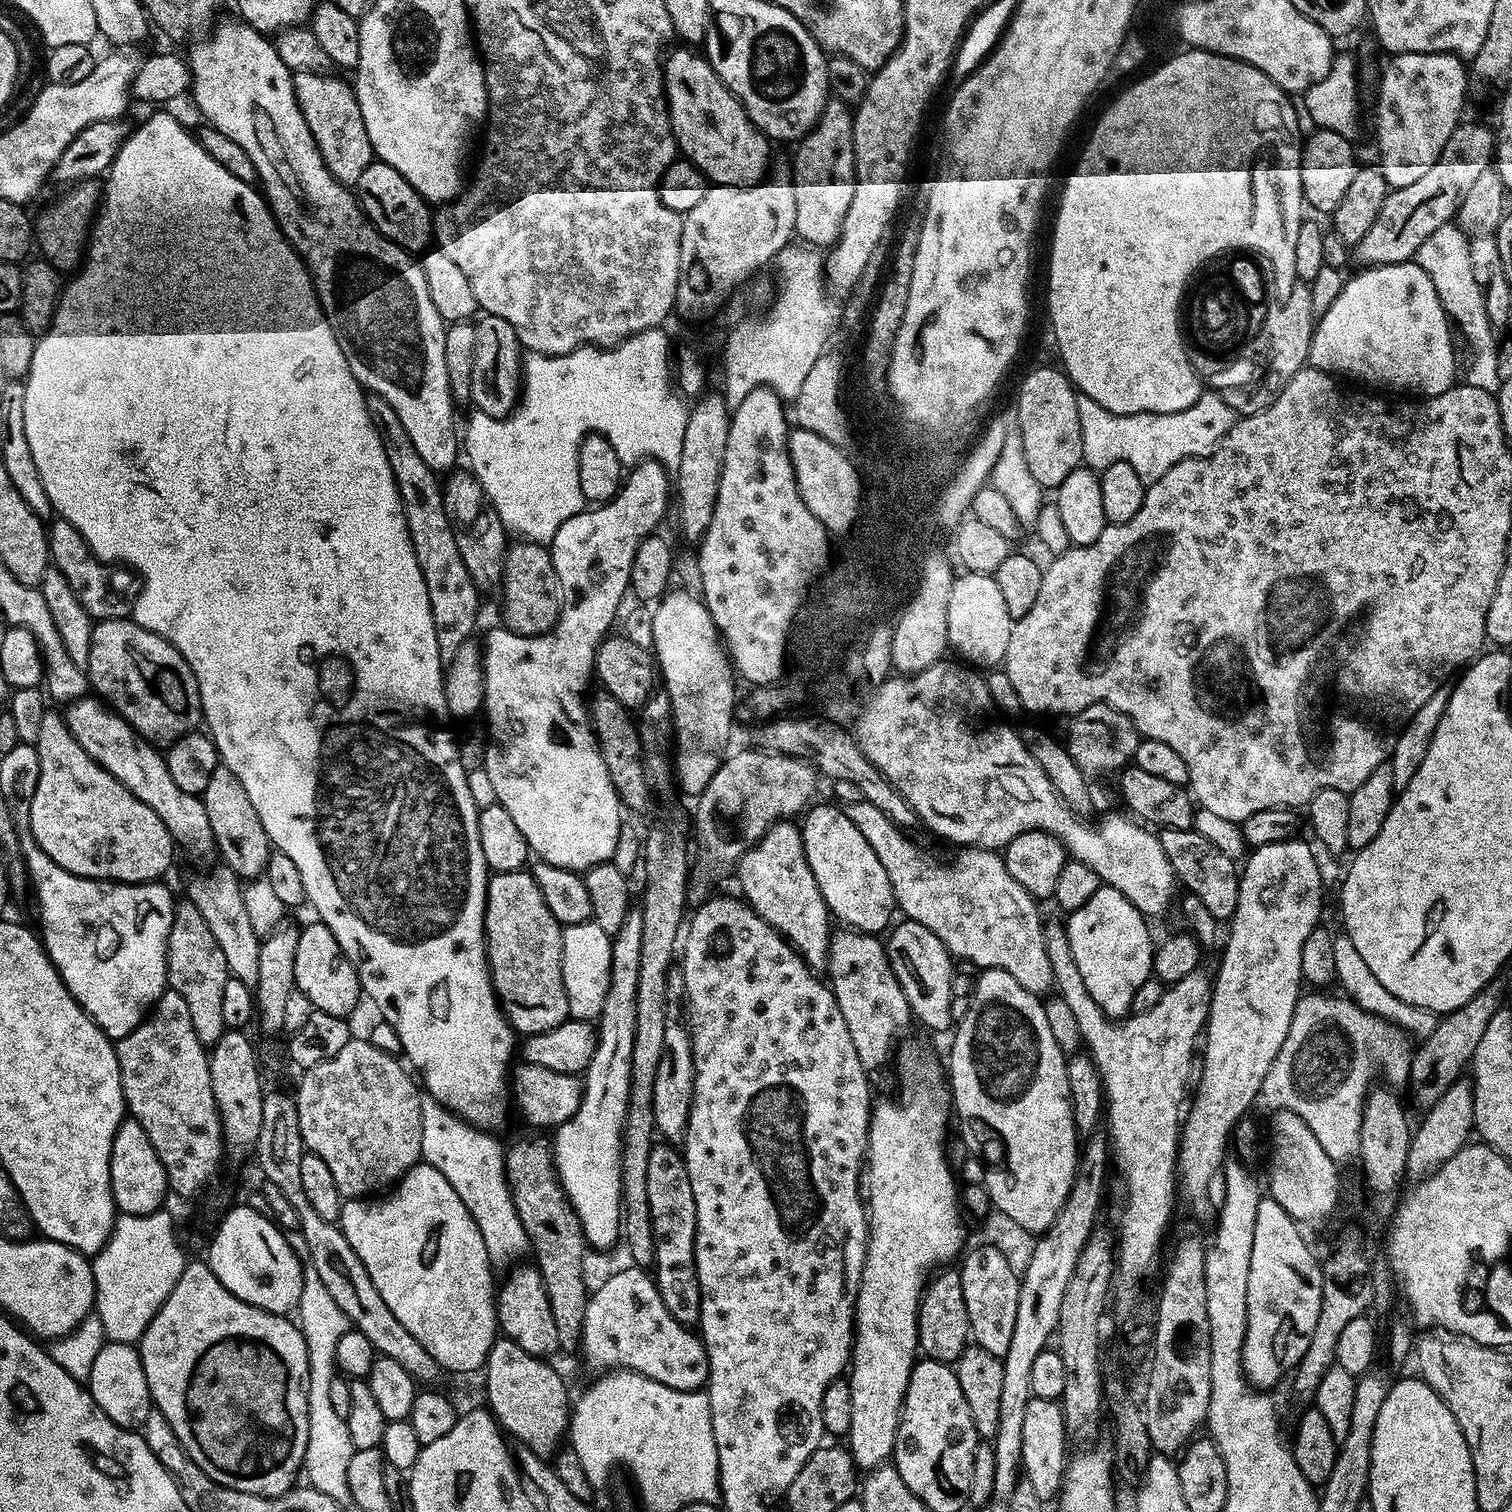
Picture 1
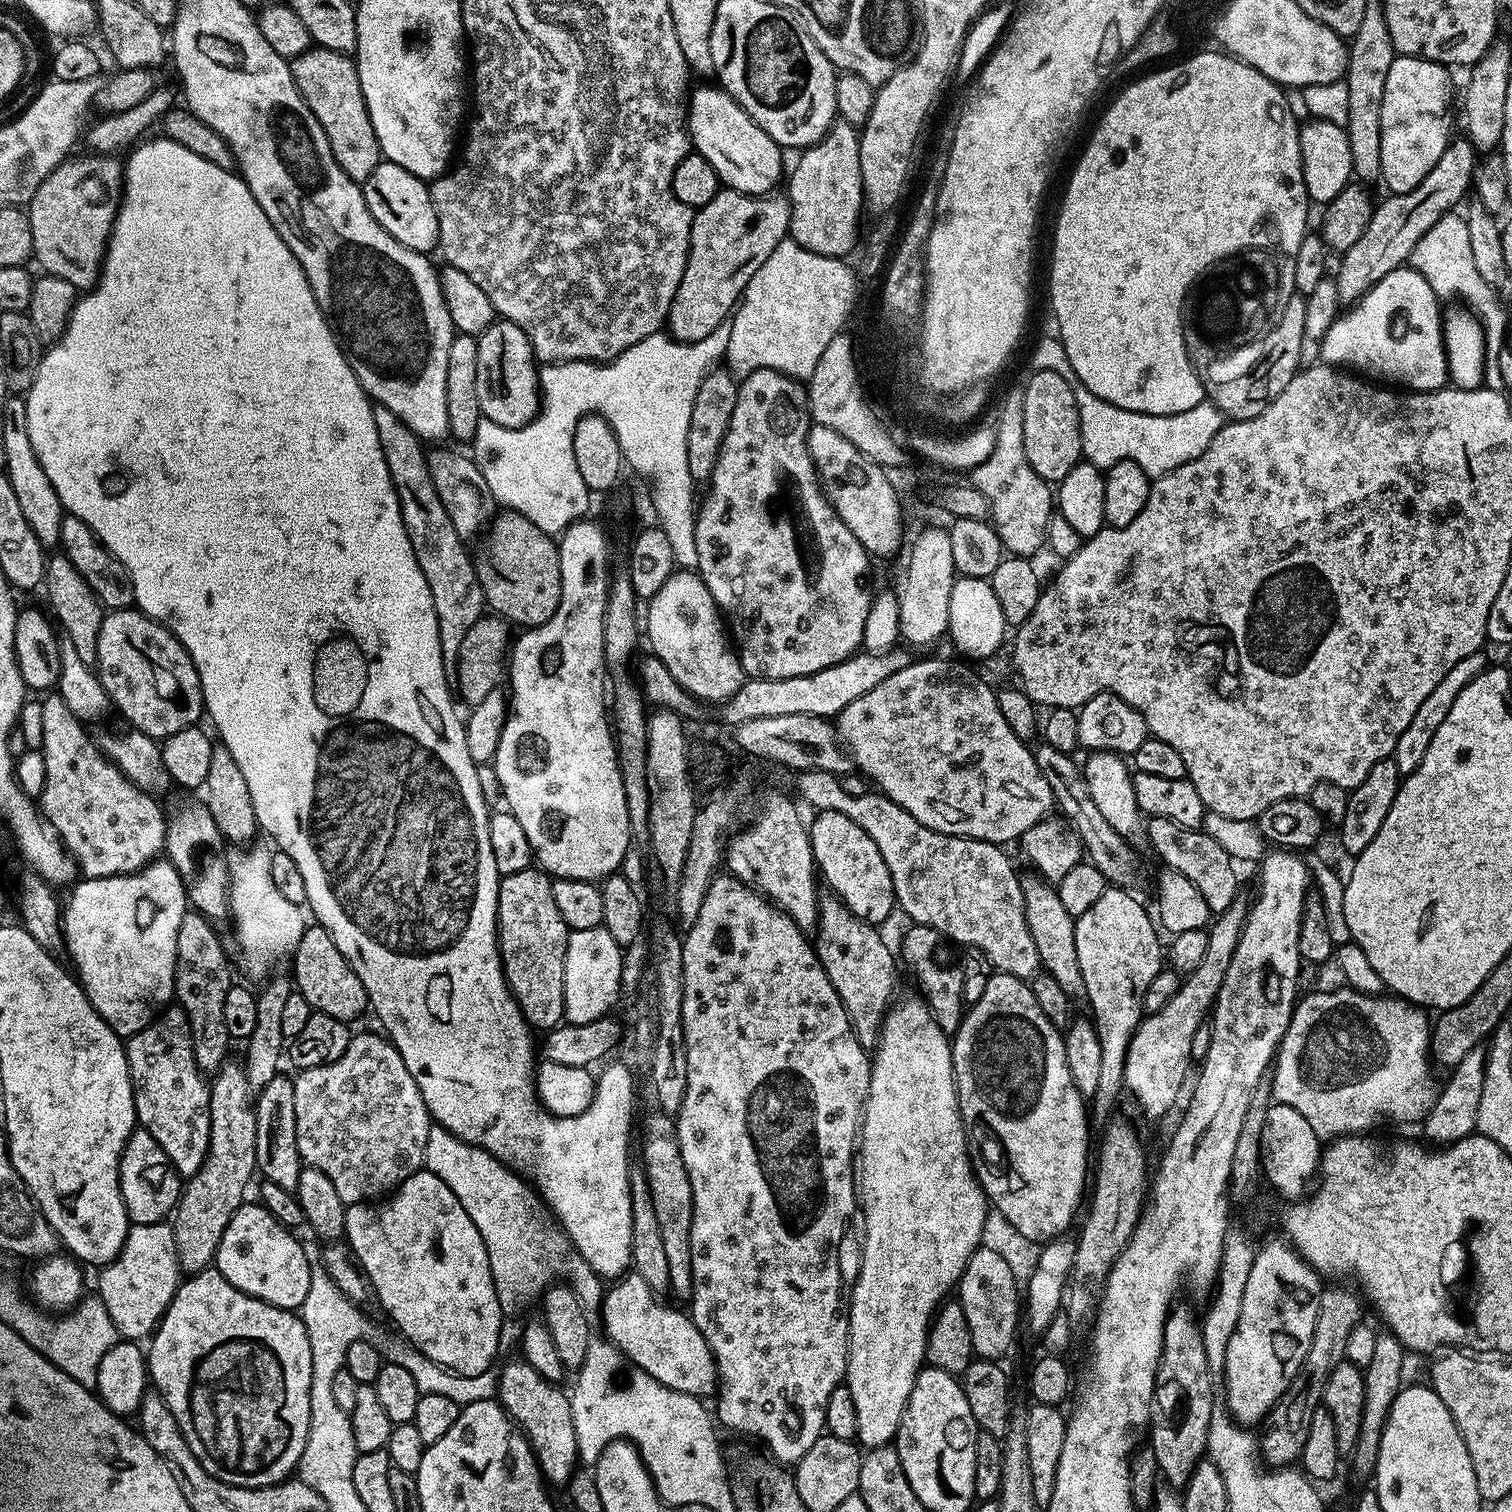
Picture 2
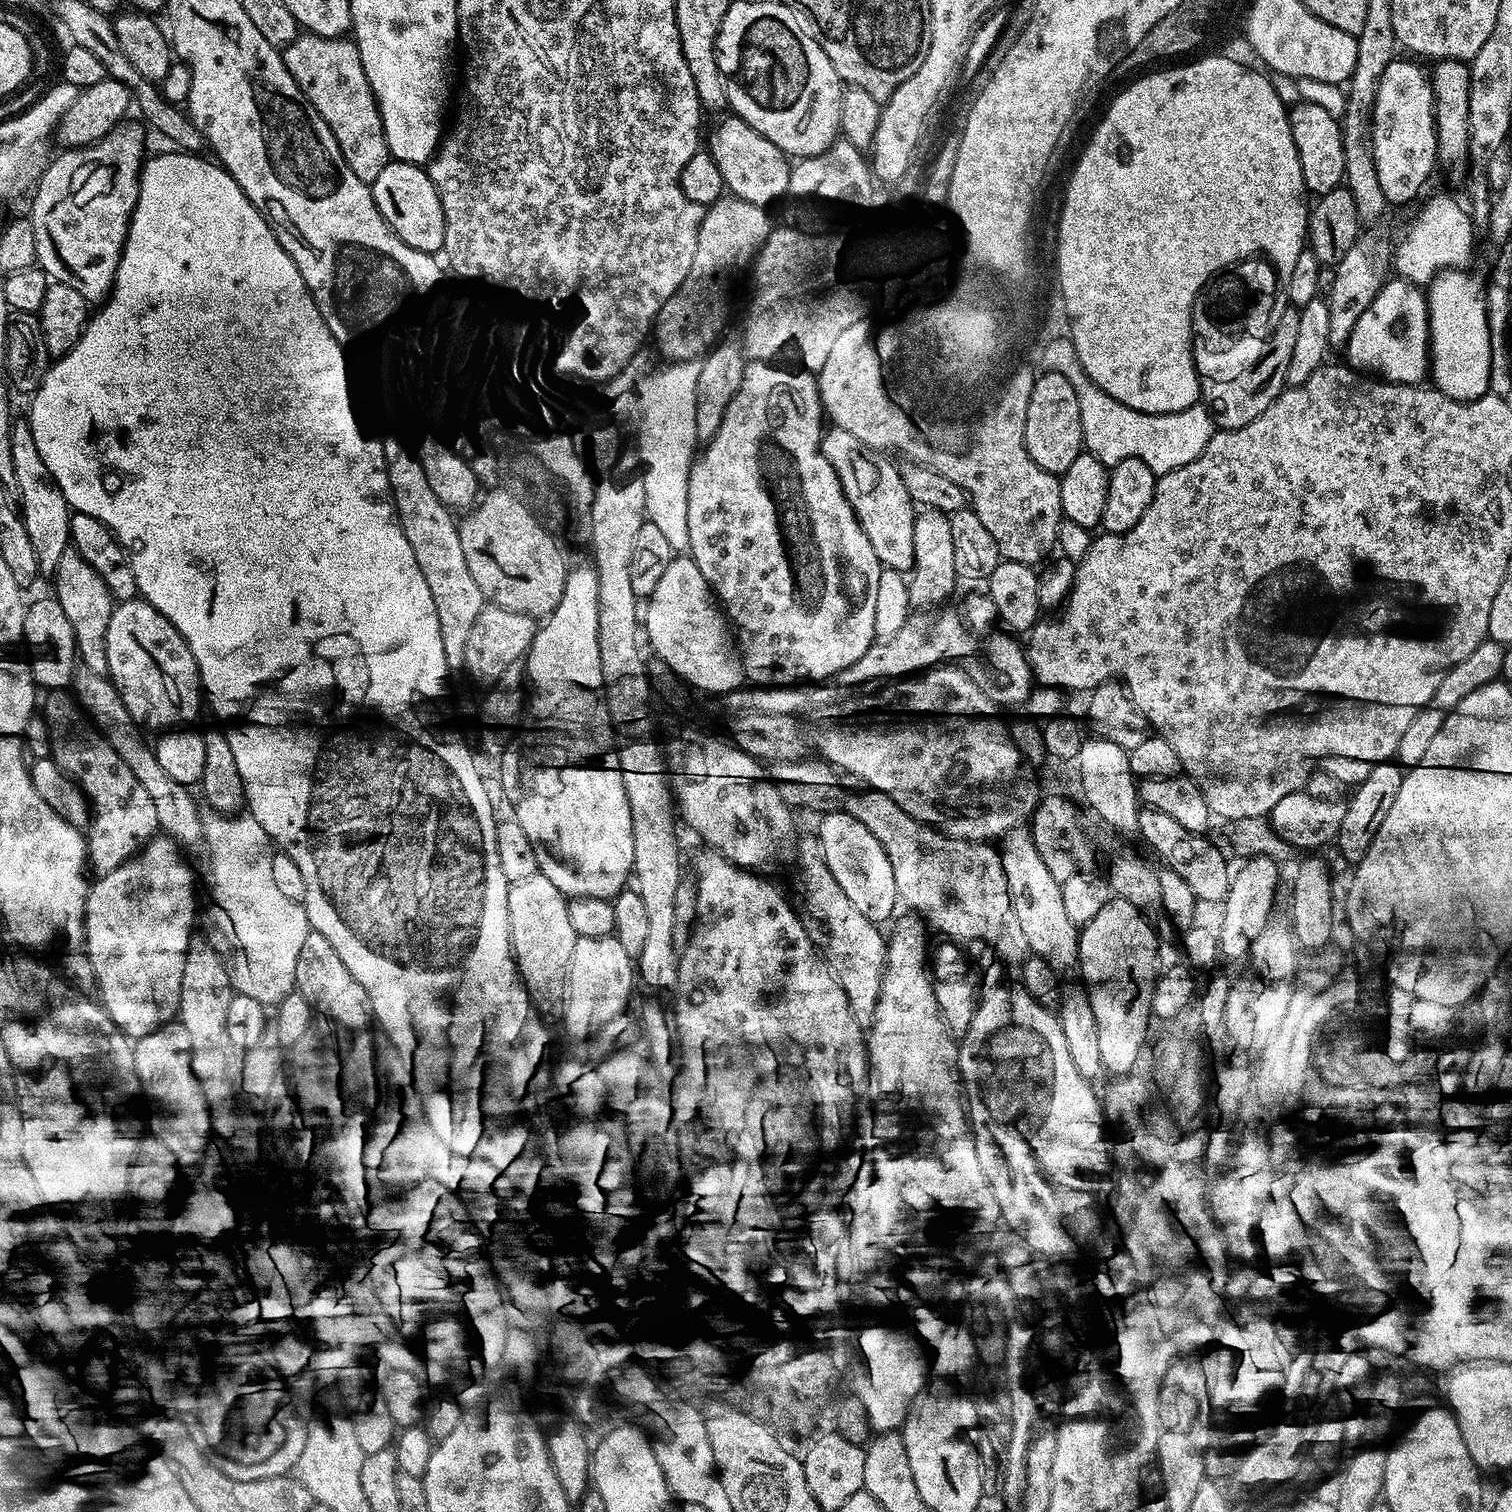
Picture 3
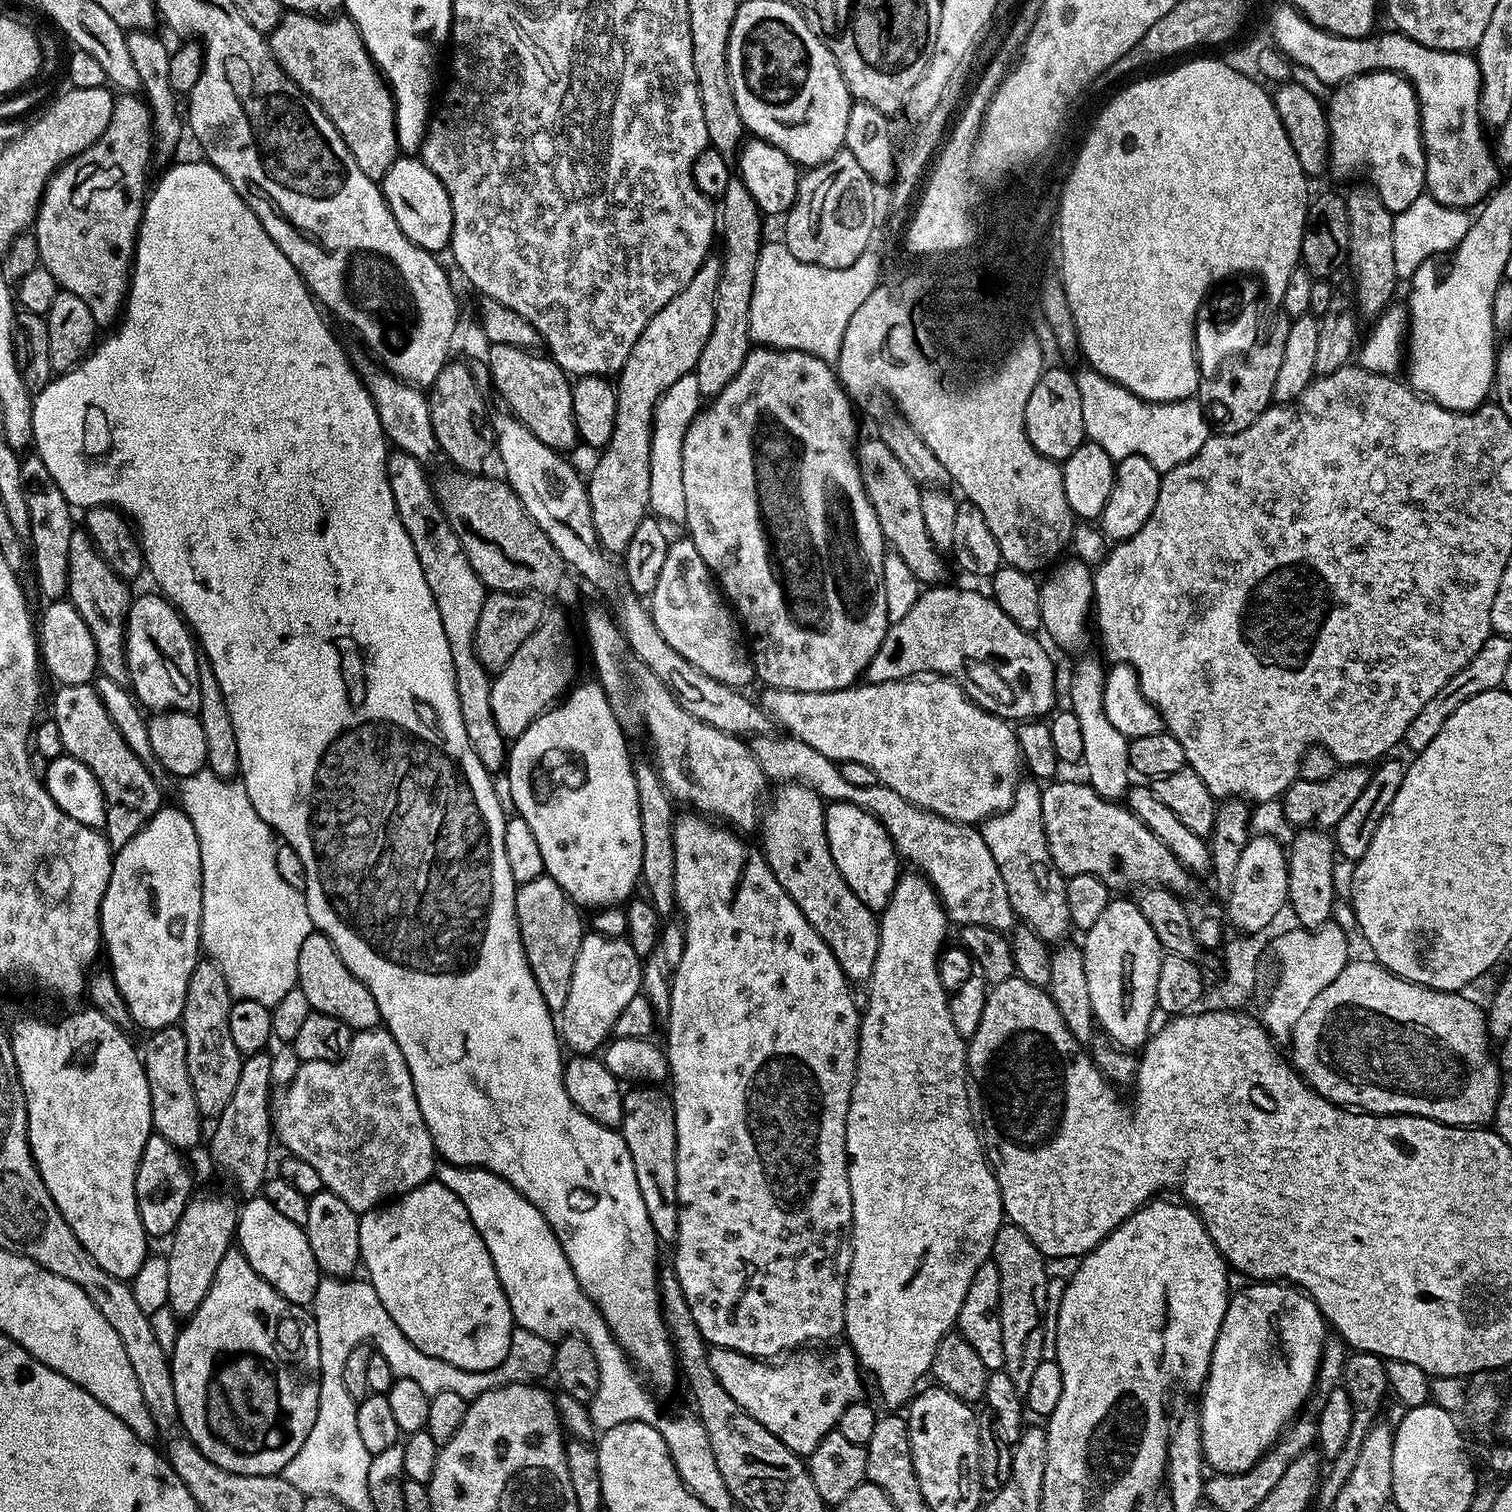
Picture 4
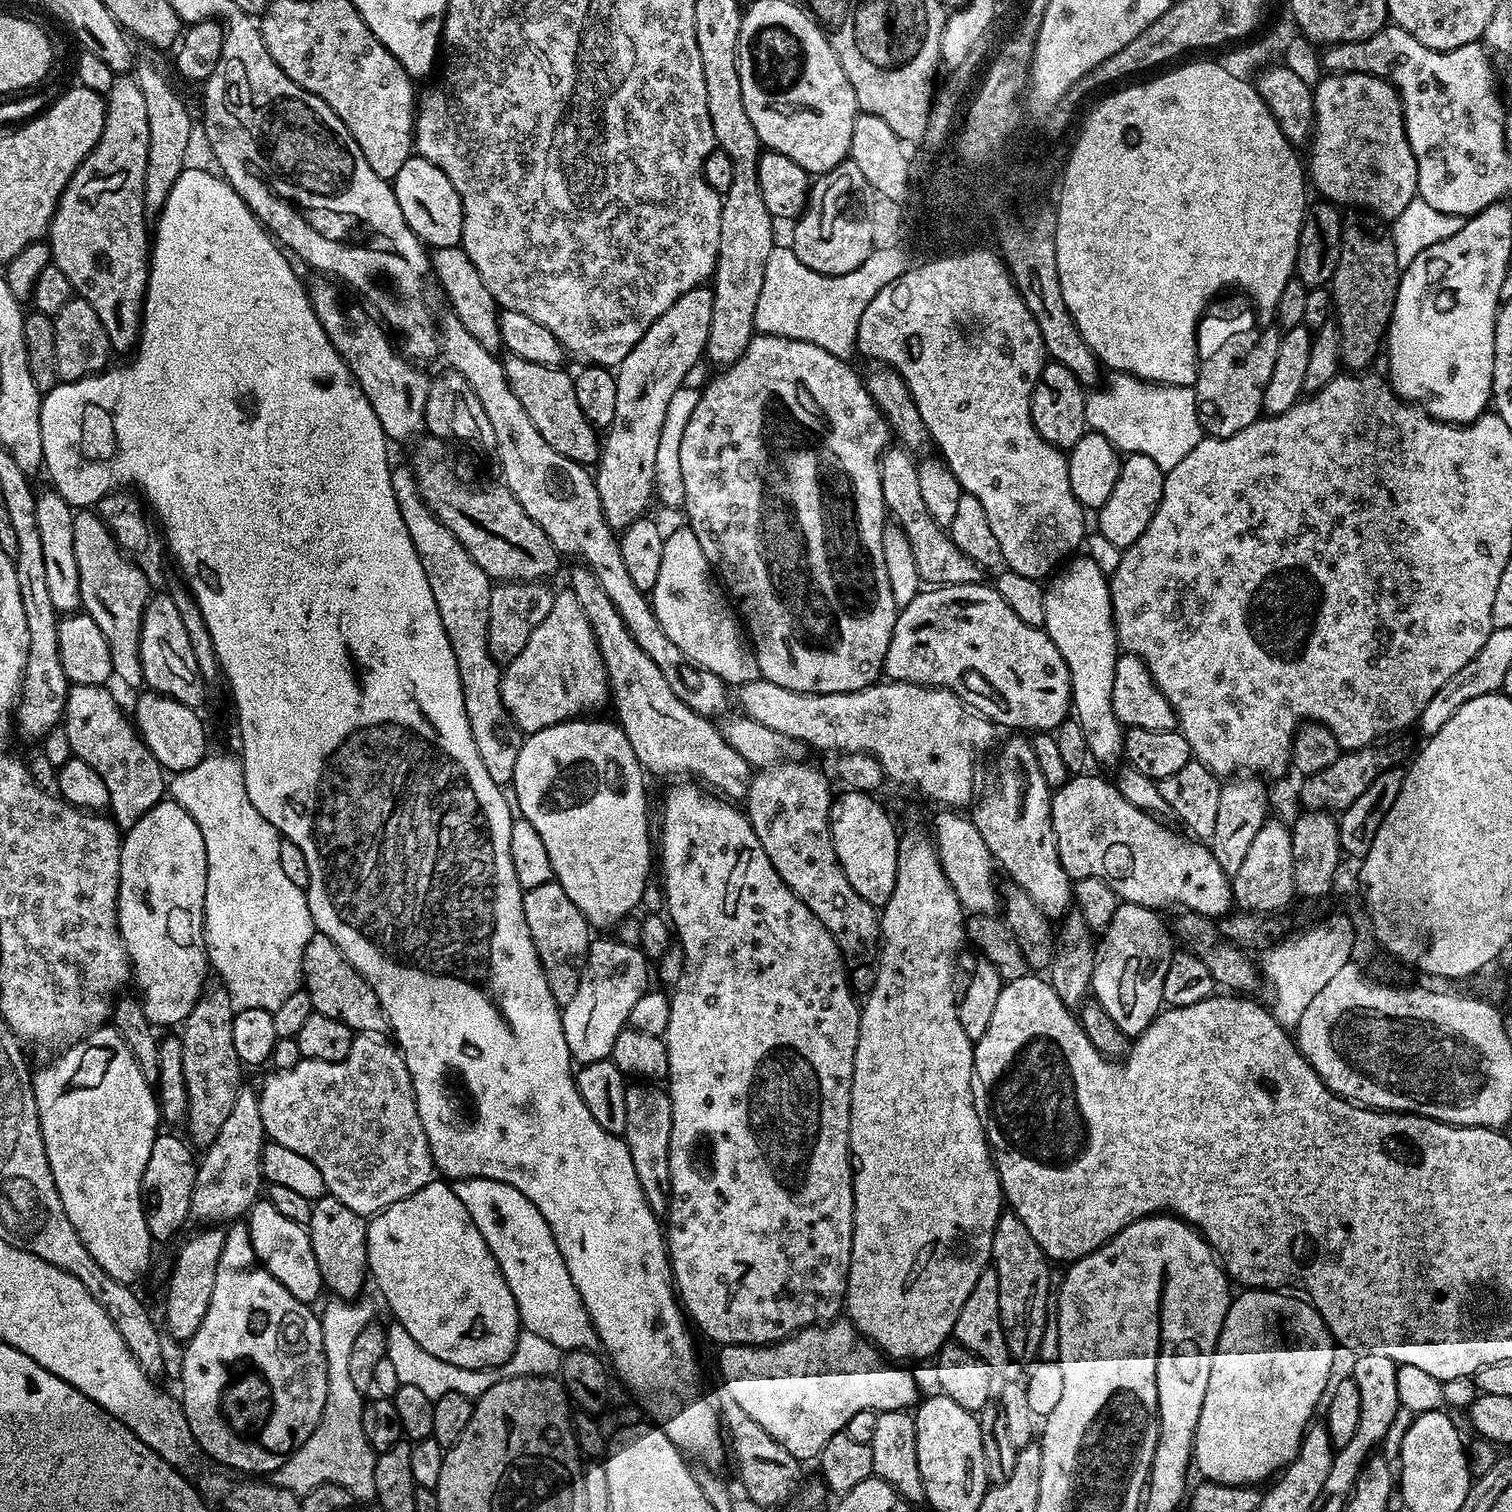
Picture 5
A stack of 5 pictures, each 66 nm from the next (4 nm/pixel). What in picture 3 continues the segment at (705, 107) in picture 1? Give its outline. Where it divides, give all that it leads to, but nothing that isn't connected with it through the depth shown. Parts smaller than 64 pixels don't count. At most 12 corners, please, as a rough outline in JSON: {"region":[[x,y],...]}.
{"region":[[742,117],[707,137],[725,189],[772,206],[785,199],[792,164]]}

